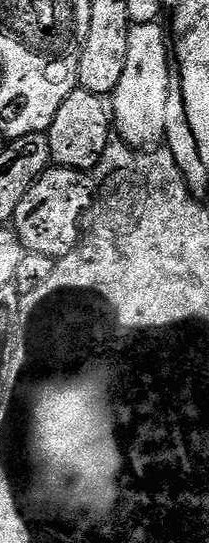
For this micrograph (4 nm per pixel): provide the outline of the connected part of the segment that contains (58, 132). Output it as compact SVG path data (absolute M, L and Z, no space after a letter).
M75 89L64 97L64 105L56 109L56 117L50 130L50 157L59 167L71 167L73 171L93 172L94 166L102 159L106 147L112 141L112 115L103 96Z

